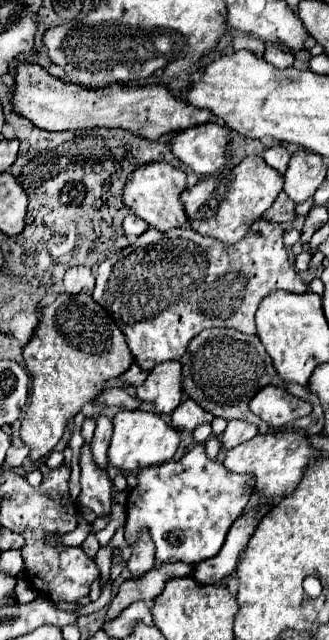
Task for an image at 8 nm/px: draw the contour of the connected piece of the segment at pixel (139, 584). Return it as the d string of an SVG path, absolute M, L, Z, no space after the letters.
M168 562L162 566L156 566L152 570L148 570L144 576L138 578L130 578L126 582L122 582L116 598L112 600L106 620L116 618L124 608L128 608L132 602L138 600L152 600L156 598L162 588L164 582L168 582L170 578L180 578L180 576L190 576L194 572L194 564L186 564L186 562Z

